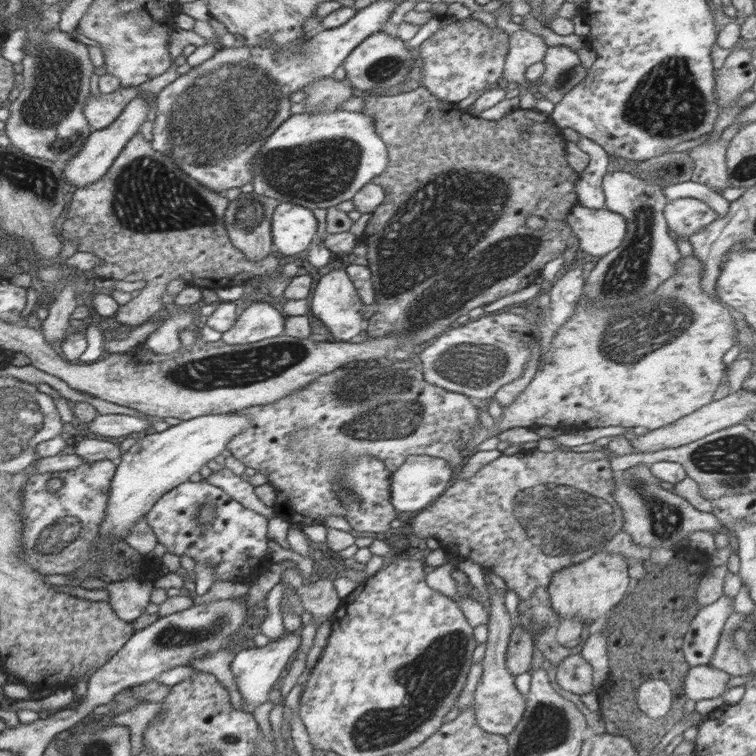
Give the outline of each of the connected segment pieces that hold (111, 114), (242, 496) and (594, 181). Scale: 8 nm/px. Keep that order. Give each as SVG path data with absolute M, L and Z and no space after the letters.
M127 87L108 94L100 92L88 96L84 114L90 120L93 130L102 130L116 122L132 100L137 98L138 93L138 87Z
M223 468L220 472L212 472L207 482L224 490L224 493L228 494L232 500L240 502L249 510L266 517L268 520L275 518L274 509L265 506L258 499L258 496L255 496L255 487L247 480L242 480L242 477L234 475L229 469Z
M580 137L576 144L590 155L588 166L577 180L578 201L588 208L605 208L603 176L608 172L609 154L593 140Z

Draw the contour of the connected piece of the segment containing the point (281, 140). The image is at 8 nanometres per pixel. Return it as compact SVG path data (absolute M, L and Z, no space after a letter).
M336 110L318 115L290 115L269 134L251 162L254 192L310 210L336 207L350 200L389 165L387 145L376 133L375 121L361 112Z

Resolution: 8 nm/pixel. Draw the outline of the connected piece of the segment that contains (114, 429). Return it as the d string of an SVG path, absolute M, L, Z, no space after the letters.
M103 414L88 423L88 432L108 438L128 436L132 432L143 432L151 428L146 419L140 419L126 414Z

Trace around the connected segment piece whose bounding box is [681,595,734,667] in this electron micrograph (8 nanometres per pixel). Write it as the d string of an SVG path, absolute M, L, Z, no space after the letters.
M723 595L716 602L706 607L702 607L692 619L690 628L684 636L681 646L684 653L684 660L690 667L708 665L716 650L716 645L720 640L727 618L733 613L733 600Z

